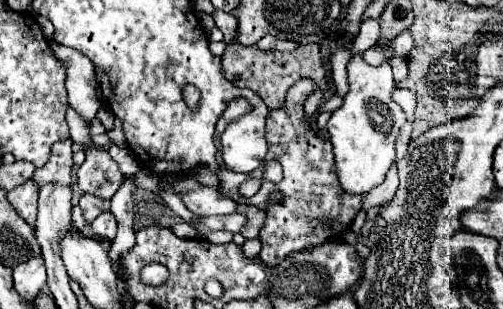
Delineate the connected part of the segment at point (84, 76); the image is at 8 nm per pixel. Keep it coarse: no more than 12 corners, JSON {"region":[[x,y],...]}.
{"region":[[74,48],[66,62],[70,106],[90,124],[102,106],[92,62]]}

